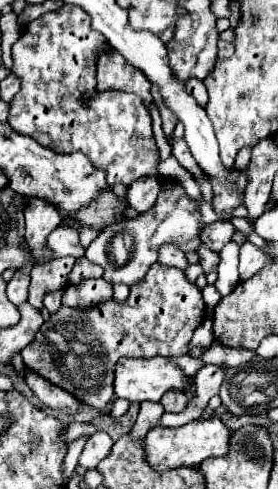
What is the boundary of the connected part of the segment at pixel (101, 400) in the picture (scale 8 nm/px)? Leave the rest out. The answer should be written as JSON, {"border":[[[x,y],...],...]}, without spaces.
{"border":[[[156,262],[146,272],[142,282],[130,286],[130,296],[122,304],[106,300],[98,306],[84,310],[62,306],[54,316],[50,316],[48,322],[42,324],[34,340],[22,348],[22,360],[30,370],[50,380],[52,384],[64,388],[76,400],[96,410],[104,410],[108,402],[112,402],[114,398],[114,370],[122,356],[184,356],[188,354],[190,338],[196,326],[202,322],[202,318],[204,302],[196,284],[190,284],[182,270]]]}

